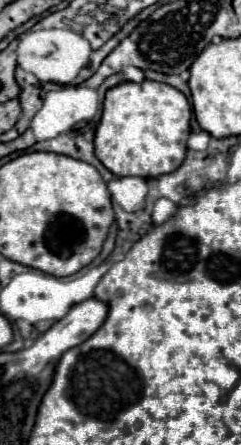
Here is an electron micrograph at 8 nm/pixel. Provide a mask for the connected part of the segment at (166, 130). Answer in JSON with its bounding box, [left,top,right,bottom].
[95,80,191,178]

